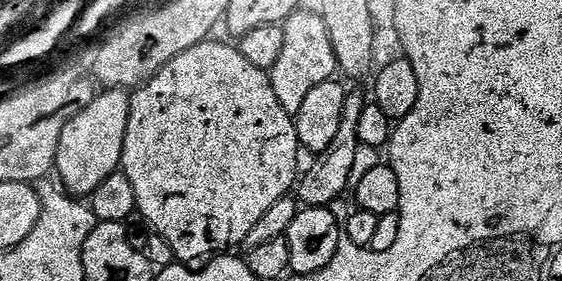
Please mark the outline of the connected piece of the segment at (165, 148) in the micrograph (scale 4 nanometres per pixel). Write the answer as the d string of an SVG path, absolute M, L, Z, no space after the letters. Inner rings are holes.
M204 41L198 43L196 47L180 50L178 55L173 56L160 71L156 71L146 83L142 84L130 96L130 111L124 133L121 171L122 174L127 176L129 185L133 185L138 214L140 216L143 214L151 222L152 229L175 250L174 258L179 261L191 261L187 259L199 258L199 260L202 260L212 253L219 253L230 248L227 246L234 241L235 235L236 239L248 235L255 222L277 200L284 198L292 190L297 179L295 166L299 163L299 155L301 156L299 134L295 131L294 118L287 114L287 111L281 105L281 101L277 101L277 93L273 93L270 74L264 68L250 63L239 52L238 46L231 44L230 47L227 43L211 42Z

